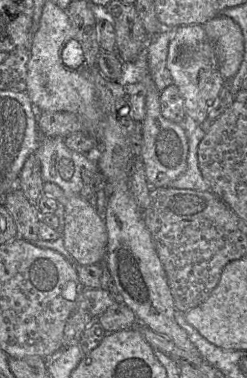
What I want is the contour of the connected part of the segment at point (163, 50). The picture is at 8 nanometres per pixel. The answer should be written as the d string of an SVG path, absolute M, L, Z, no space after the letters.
M177 28L163 29L150 37L147 62L150 75L159 92L173 83L170 71L167 68L168 46L173 39Z

